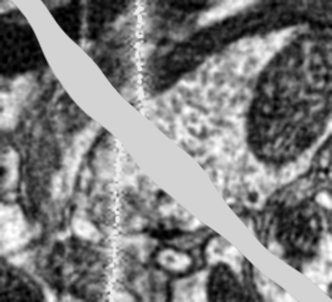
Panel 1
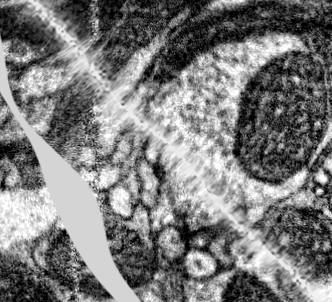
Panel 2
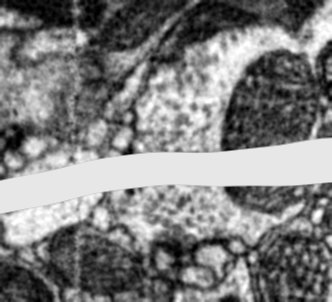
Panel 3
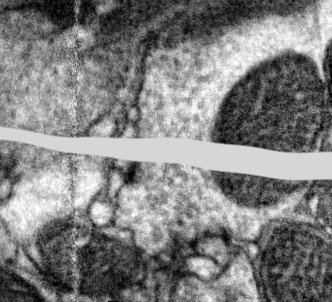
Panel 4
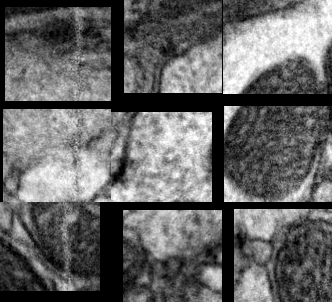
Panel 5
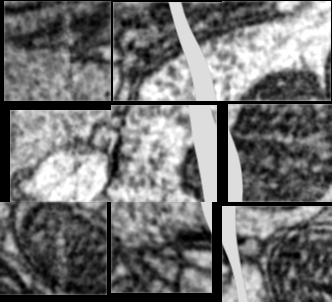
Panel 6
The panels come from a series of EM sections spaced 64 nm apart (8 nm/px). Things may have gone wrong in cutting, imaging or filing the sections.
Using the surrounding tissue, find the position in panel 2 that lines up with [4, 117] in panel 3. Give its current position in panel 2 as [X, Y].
[3, 136]

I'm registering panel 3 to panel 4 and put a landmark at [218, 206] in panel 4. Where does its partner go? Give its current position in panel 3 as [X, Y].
[221, 214]

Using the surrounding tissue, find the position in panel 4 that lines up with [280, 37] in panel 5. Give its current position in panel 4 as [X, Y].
[277, 34]

